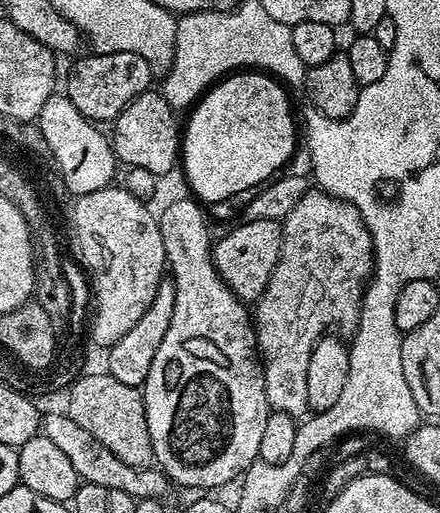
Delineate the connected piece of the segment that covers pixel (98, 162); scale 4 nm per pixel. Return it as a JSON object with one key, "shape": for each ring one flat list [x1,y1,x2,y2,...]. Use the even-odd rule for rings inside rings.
{"shape":[[55,92,48,100,48,104,40,108,36,125,48,142,50,158,58,165,58,174,62,177,67,192,70,193,68,195,77,196,103,190,105,186,115,181,116,159,111,139,107,135,105,138,98,131,101,129,88,121,80,112,80,108,76,108,76,104,72,104,72,100,66,98,65,93]]}

